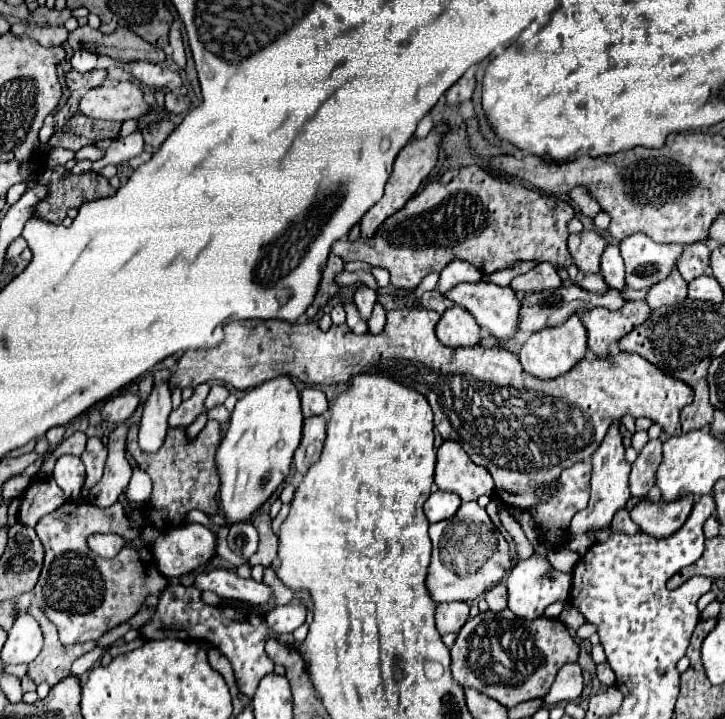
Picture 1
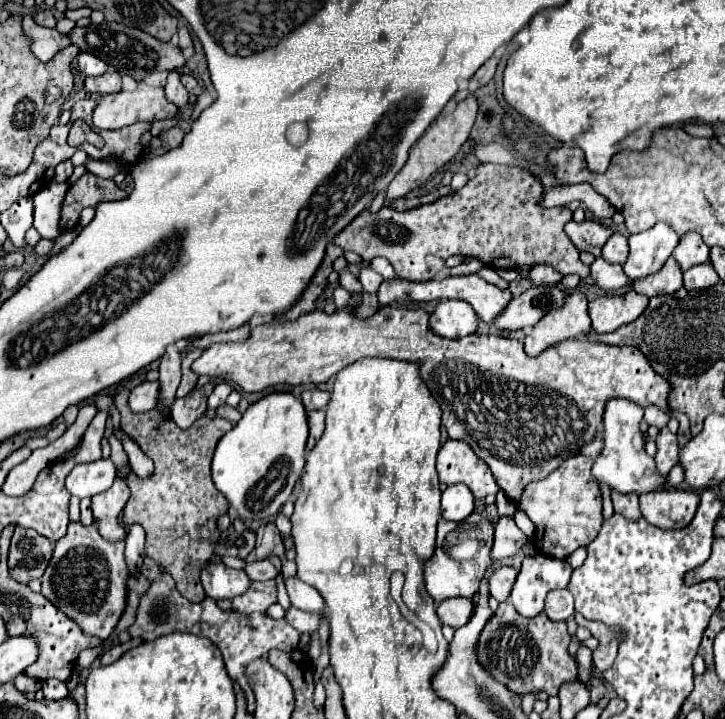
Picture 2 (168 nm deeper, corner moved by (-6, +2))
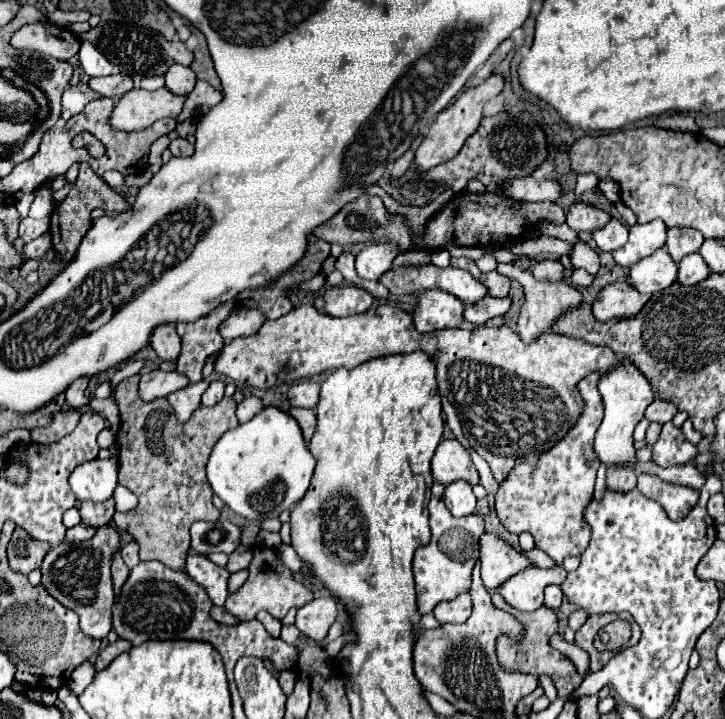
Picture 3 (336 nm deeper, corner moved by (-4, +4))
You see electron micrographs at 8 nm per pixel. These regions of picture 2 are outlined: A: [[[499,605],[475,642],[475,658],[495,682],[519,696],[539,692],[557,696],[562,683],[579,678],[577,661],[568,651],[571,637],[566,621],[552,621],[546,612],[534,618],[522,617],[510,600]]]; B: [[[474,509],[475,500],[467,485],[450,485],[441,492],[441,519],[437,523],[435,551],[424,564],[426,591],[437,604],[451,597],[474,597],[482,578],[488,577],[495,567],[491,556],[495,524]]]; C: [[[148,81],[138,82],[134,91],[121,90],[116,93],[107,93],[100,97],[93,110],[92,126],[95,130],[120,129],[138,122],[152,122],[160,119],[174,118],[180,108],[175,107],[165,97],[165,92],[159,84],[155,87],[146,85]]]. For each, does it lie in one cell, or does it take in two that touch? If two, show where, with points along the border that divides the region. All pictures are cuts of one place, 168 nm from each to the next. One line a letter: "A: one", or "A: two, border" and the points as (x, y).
A: one
B: two, border (474, 511), (459, 521), (441, 518)
C: one

